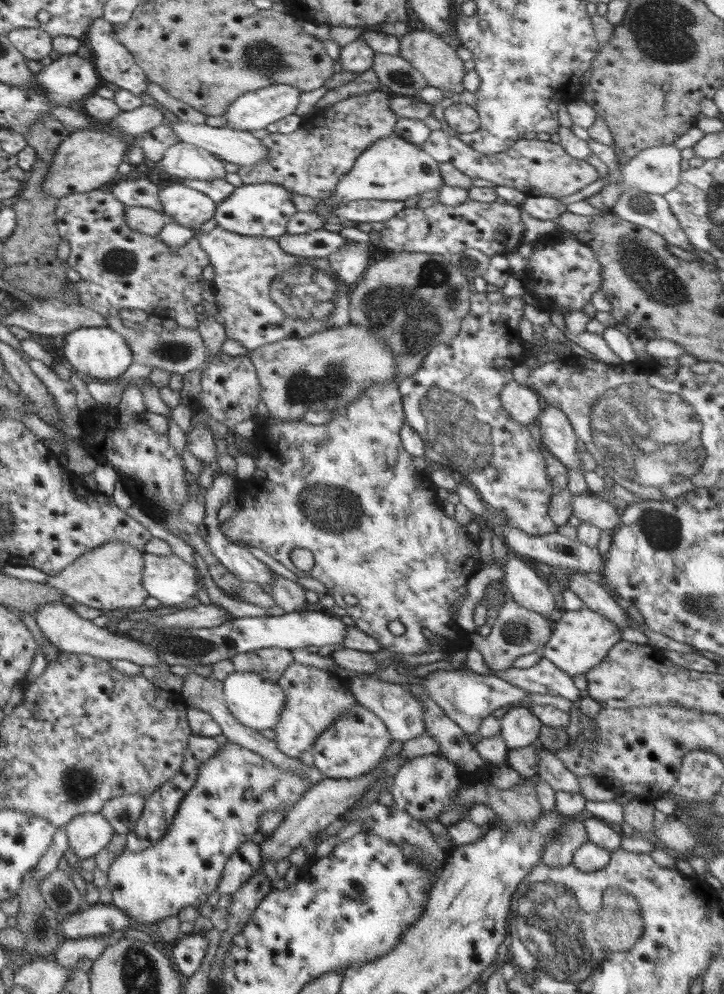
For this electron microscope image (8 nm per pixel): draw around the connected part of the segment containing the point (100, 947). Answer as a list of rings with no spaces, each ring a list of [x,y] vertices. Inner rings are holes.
[[[106,935],[83,938],[64,936],[52,956],[62,968],[72,968],[80,958],[90,958],[95,961],[108,946],[109,939]]]

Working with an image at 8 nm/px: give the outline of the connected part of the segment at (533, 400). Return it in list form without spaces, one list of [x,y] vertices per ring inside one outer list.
[[[514,379],[505,383],[504,389],[500,391],[502,406],[506,408],[510,416],[520,424],[533,423],[540,416],[540,400],[529,386],[522,385]]]

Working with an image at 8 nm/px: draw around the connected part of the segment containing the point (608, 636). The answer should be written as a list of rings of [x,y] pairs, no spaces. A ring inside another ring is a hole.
[[[585,606],[579,610],[566,610],[560,619],[553,621],[552,627],[552,636],[540,650],[540,654],[570,677],[586,676],[586,672],[602,663],[610,648],[622,639],[618,626],[614,626],[608,618],[600,616],[598,612],[592,612]]]

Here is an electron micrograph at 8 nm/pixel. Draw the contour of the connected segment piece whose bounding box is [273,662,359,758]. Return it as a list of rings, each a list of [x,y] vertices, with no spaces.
[[[295,662],[282,674],[277,684],[282,693],[285,693],[286,704],[279,713],[277,724],[273,727],[276,733],[275,741],[278,749],[291,757],[300,758],[326,728],[350,715],[359,704],[349,691],[345,680],[317,667]]]

